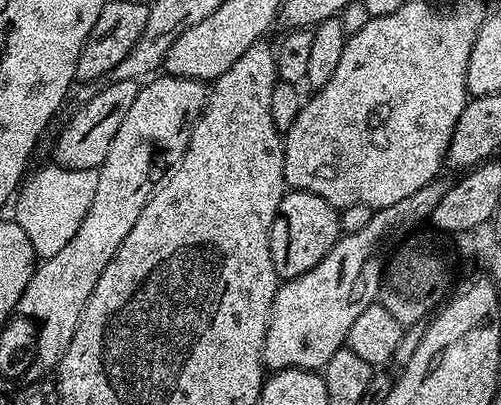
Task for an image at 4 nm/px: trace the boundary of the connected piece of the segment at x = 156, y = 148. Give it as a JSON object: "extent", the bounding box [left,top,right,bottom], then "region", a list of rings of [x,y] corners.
{"extent":[16,72,209,368],"region":[[[164,72],[145,81],[138,96],[134,96],[134,105],[130,107],[130,112],[126,112],[126,117],[118,127],[114,144],[110,144],[110,152],[106,152],[106,160],[98,167],[98,189],[94,191],[94,200],[86,211],[86,220],[82,220],[78,232],[74,232],[74,237],[71,238],[70,244],[66,244],[66,248],[61,248],[56,255],[43,259],[37,265],[30,284],[26,284],[26,292],[22,292],[22,300],[18,300],[16,305],[19,317],[38,323],[40,366],[42,364],[52,368],[59,367],[62,356],[66,356],[66,348],[70,348],[70,340],[74,340],[74,332],[90,300],[90,292],[94,292],[94,284],[98,284],[98,276],[106,272],[106,264],[114,260],[122,240],[130,236],[130,228],[134,228],[138,216],[142,216],[142,208],[146,208],[148,199],[161,181],[162,175],[180,165],[190,144],[194,124],[200,119],[200,114],[208,103],[208,92],[209,87],[203,82],[193,78],[176,78]]]}

